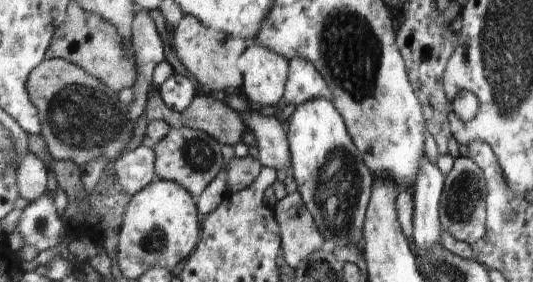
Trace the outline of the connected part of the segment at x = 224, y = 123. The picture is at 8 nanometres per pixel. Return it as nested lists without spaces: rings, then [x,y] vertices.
[[[153,89],[148,94],[147,107],[145,107],[144,112],[147,115],[148,121],[162,120],[167,121],[170,128],[192,128],[203,131],[211,135],[222,146],[231,145],[235,147],[235,145],[243,141],[243,137],[247,133],[247,127],[243,123],[241,112],[231,109],[231,107],[220,99],[219,95],[208,94],[206,92],[198,93],[195,99],[191,101],[189,108],[179,113],[169,109],[161,100],[157,89]]]

